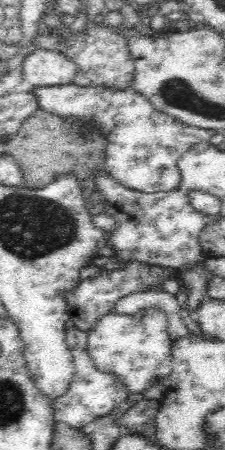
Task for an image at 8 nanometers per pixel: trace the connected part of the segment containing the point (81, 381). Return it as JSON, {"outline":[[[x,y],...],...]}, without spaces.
{"outline":[[[73,327],[66,333],[66,343],[73,358],[73,379],[64,398],[53,402],[55,421],[68,424],[70,427],[81,429],[94,419],[100,419],[112,412],[116,405],[128,399],[124,384],[118,382],[112,374],[100,372],[94,368],[92,359],[86,352],[87,332]]]}

